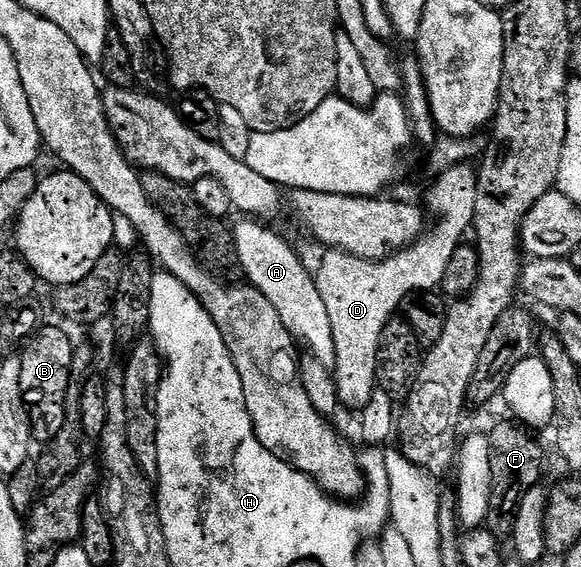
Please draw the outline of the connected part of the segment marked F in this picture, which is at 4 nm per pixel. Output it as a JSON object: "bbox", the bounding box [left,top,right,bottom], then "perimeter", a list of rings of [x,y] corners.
{"bbox":[486,420,544,540],"perimeter":[[[512,420],[507,421],[498,423],[488,434],[492,488],[486,529],[501,540],[511,539],[522,496],[526,496],[526,492],[530,492],[530,488],[541,481],[540,469],[544,466],[544,450],[528,435],[531,433],[523,425]]]}

